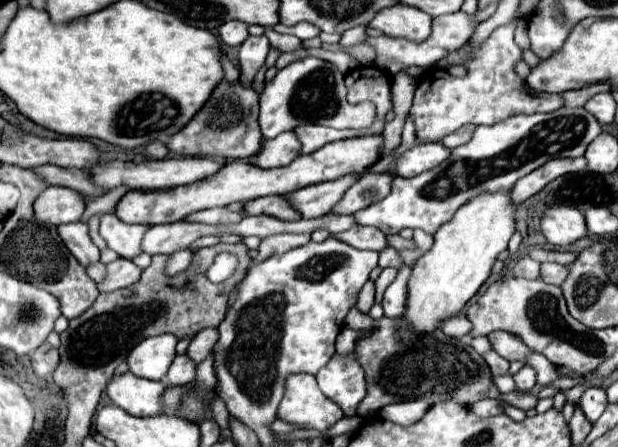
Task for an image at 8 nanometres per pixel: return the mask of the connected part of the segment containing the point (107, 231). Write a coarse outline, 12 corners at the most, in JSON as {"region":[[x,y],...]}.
{"region":[[114,213],[100,221],[108,247],[126,259],[142,253],[148,225],[128,225]]}

